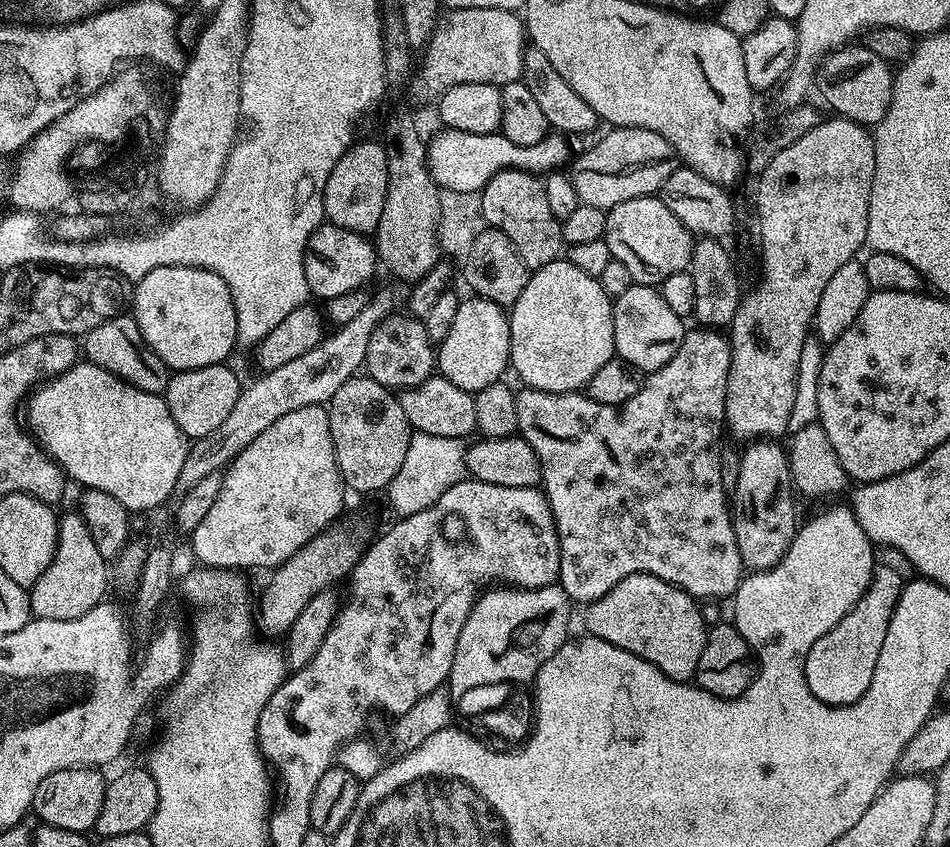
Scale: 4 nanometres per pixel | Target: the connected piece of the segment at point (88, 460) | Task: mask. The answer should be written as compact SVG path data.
M77 362L61 376L37 387L27 401L26 412L27 408L26 424L40 447L85 489L105 491L132 514L163 505L167 496L175 493L175 483L190 441L182 434L178 422L174 422L174 414L170 414L163 395L138 390L133 384L127 384L125 380L119 380L114 374L102 370L102 366L97 364Z

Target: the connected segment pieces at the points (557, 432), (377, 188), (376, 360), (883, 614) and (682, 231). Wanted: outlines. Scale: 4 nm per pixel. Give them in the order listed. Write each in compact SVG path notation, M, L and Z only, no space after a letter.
M697 327L697 332L692 330L685 331L684 341L682 346L678 346L678 350L674 354L674 358L670 362L666 362L666 366L662 366L658 370L647 373L643 377L640 388L634 394L634 398L630 398L626 403L617 406L606 406L602 402L594 402L586 394L580 392L543 392L537 388L529 388L527 386L521 387L516 392L516 409L518 410L518 432L519 435L524 437L525 442L534 450L534 454L538 454L542 465L542 491L545 496L548 497L550 502L550 510L554 514L554 522L556 523L556 533L560 539L560 575L558 577L558 583L561 588L564 589L564 593L568 596L569 600L575 602L580 606L587 606L592 601L602 598L602 594L606 594L611 588L616 586L618 582L622 582L622 578L626 578L630 574L638 574L639 572L645 572L651 576L657 576L662 578L666 582L671 584L680 585L683 592L688 593L693 598L701 598L700 596L728 596L731 597L737 586L740 585L742 579L742 565L740 563L740 555L738 554L738 546L736 545L736 539L734 538L734 530L732 529L732 514L729 505L726 503L726 494L722 490L722 481L719 478L719 460L720 451L719 447L715 447L716 443L720 440L720 435L725 435L726 425L724 423L724 407L726 406L726 382L728 381L728 375L730 374L730 362L732 361L732 350L727 339L724 340L720 337L721 333L716 330L709 330L707 327Z
M353 143L348 153L330 170L324 191L324 214L329 224L337 224L351 232L375 233L382 217L387 194L386 148L383 143Z
M391 314L370 334L363 367L366 369L366 374L383 388L403 390L426 382L428 377L433 375L437 364L438 356L431 338L426 334L423 319L411 314L405 316Z
M885 566L873 567L867 588L838 624L814 642L806 656L806 682L818 698L830 705L853 704L873 678L878 654L885 642L890 618L895 615L904 581Z
M656 196L634 198L607 209L604 241L614 260L624 263L633 281L659 286L670 274L685 271L692 263L693 233L689 232Z

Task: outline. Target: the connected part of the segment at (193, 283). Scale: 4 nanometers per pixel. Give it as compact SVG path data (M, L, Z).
M162 266L150 270L146 278L135 281L136 297L131 297L130 308L134 313L136 325L142 330L142 338L162 358L170 370L201 368L211 364L223 364L229 358L232 347L237 347L236 311L230 298L230 290L218 274L205 268L187 268L186 266Z

